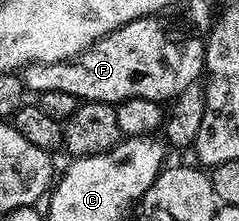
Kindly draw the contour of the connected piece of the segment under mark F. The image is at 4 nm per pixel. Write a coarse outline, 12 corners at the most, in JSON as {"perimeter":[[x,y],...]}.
{"perimeter":[[156,16],[67,62],[25,66],[37,95],[175,100],[204,74],[205,39]]}

